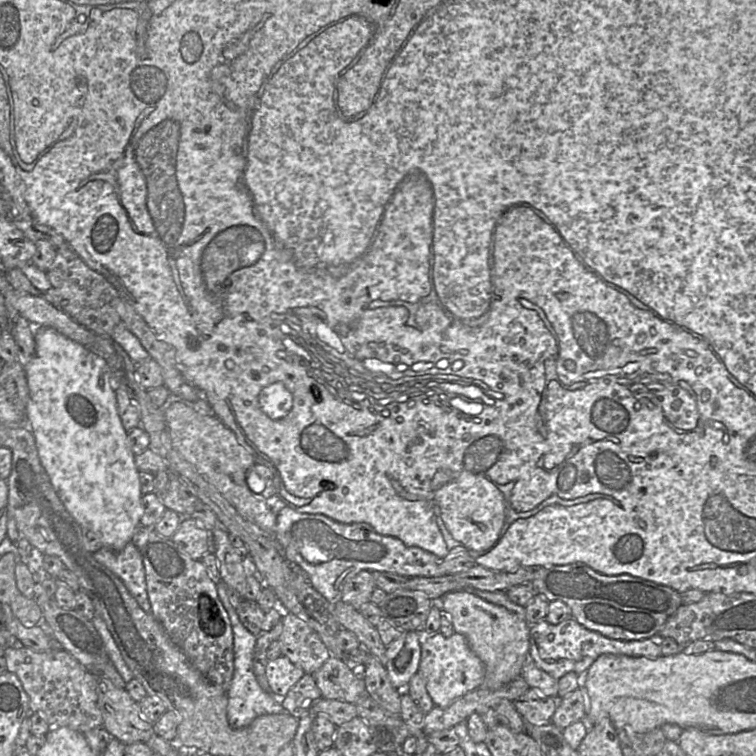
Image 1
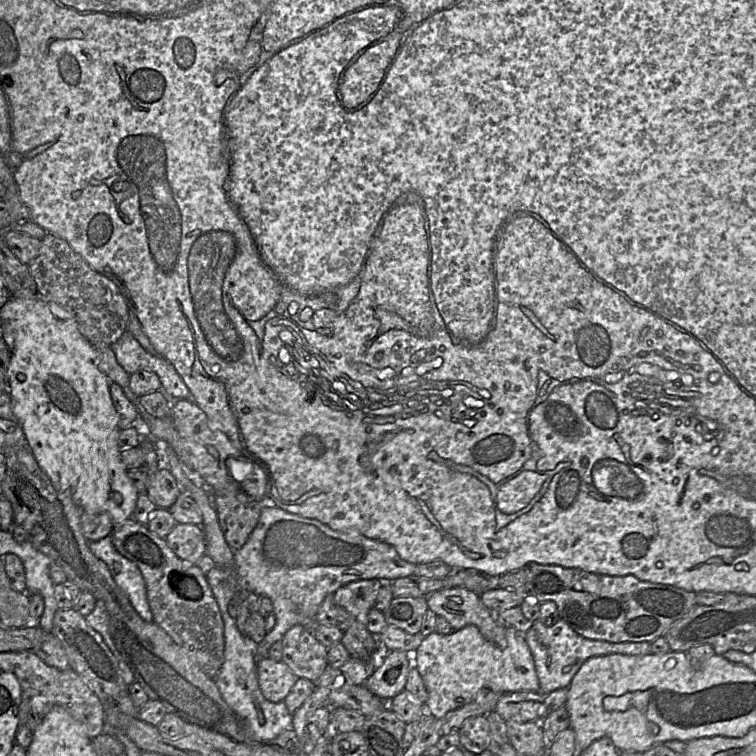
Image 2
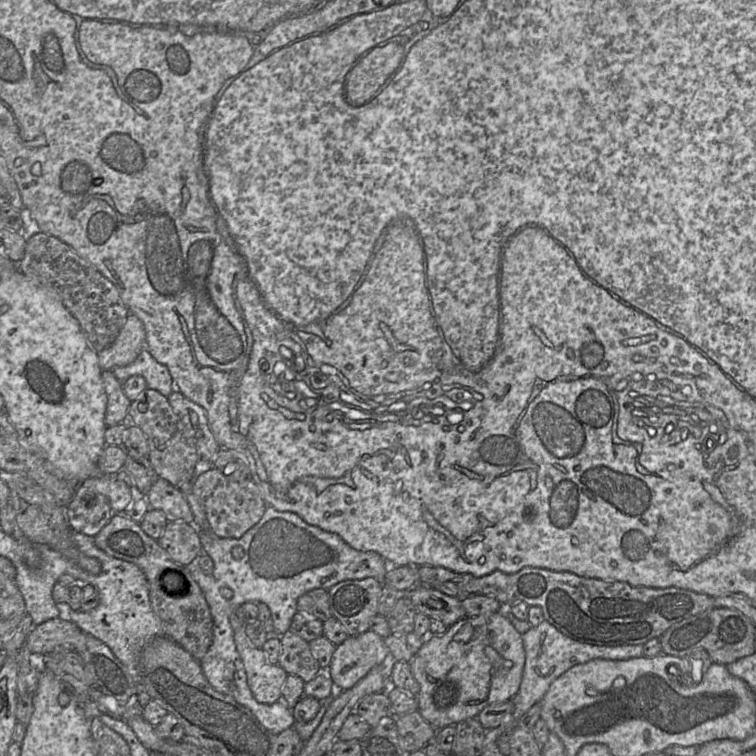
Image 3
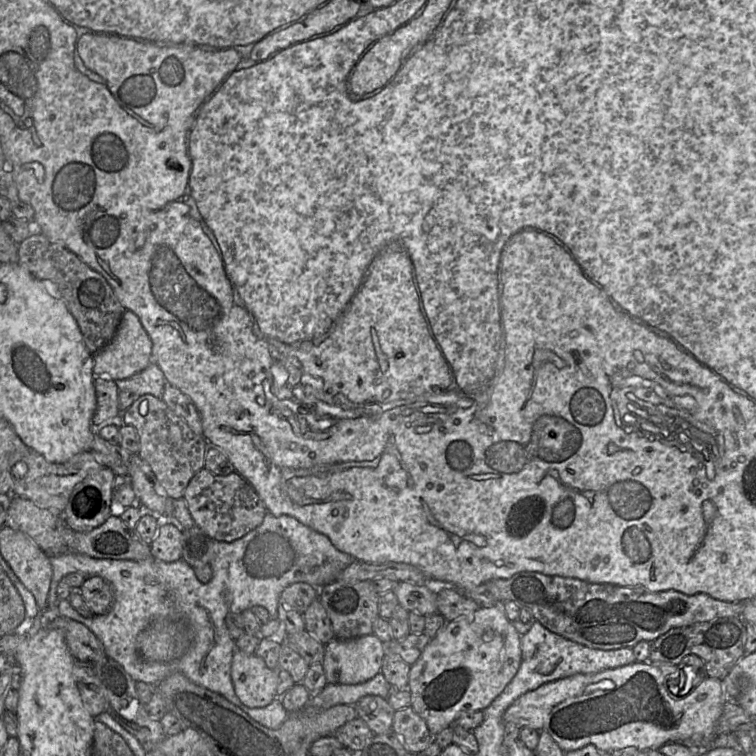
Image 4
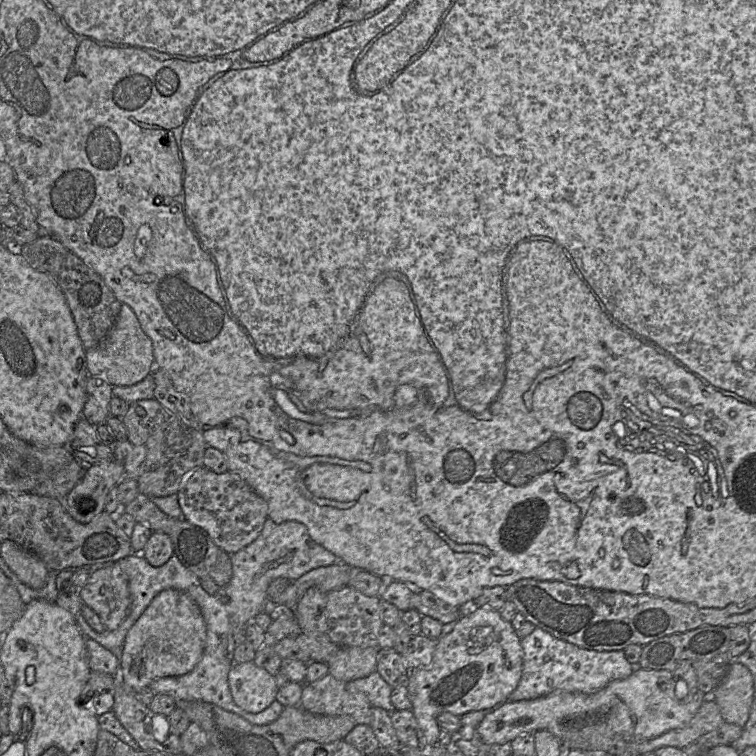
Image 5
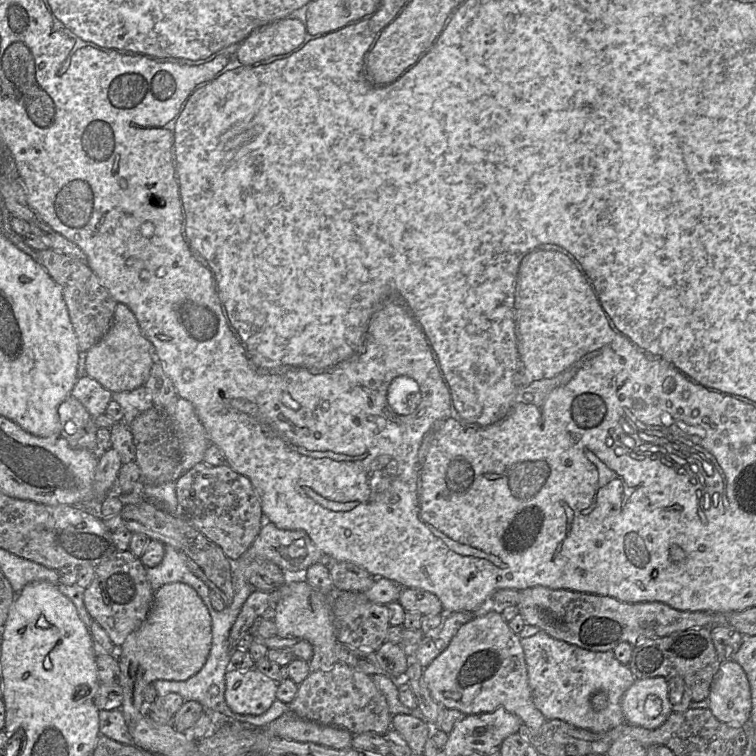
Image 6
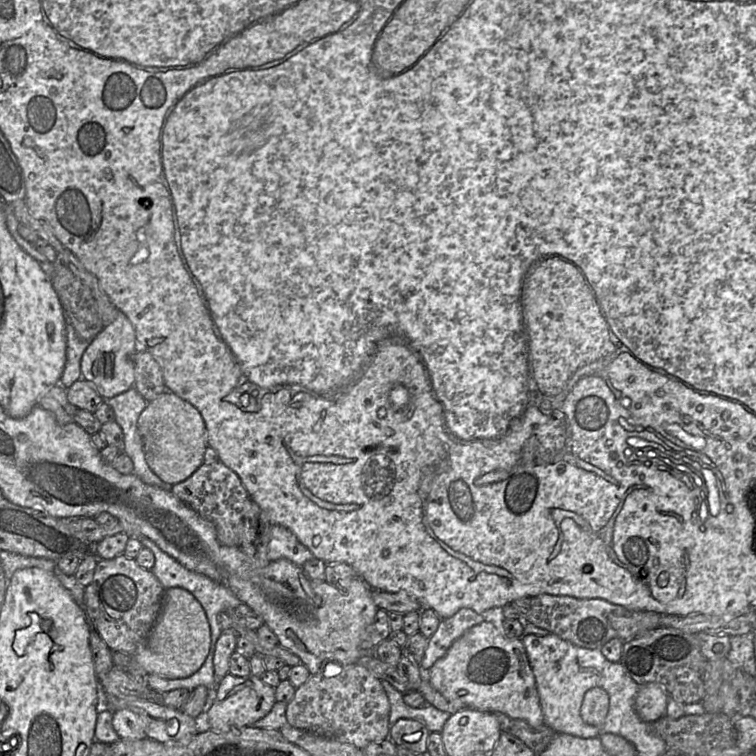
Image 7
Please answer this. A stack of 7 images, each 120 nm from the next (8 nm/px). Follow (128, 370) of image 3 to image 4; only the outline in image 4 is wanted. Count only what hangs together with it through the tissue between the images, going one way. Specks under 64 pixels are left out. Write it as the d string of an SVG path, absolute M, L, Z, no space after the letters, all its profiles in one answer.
M152 361L141 372L127 379L115 380L115 383L120 391L130 391L137 396L150 394L161 398L167 381L160 367Z

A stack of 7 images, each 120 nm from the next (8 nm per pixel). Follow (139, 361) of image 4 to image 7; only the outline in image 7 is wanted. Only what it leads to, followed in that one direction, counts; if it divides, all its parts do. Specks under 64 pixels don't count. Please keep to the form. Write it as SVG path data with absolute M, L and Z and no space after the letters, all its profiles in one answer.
M119 311L114 321L89 342L81 359L81 378L92 384L103 399L117 396L134 387L134 356L139 349L141 348L134 326L129 318Z

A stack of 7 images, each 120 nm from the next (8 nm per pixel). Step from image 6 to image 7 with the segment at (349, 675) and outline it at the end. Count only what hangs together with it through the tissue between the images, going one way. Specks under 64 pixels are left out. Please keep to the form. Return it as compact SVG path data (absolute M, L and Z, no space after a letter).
M325 663L318 673L311 675L304 684L296 688L293 699L286 707L289 725L342 743L352 744L360 749L364 749L371 742L380 742L389 738L390 703L381 680L359 664L342 665L339 674L329 673L331 673L331 666Z

